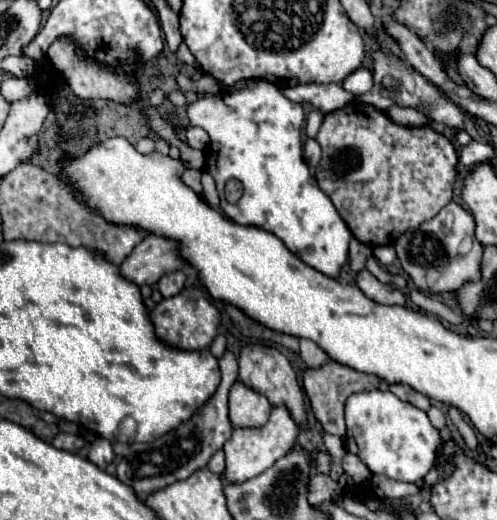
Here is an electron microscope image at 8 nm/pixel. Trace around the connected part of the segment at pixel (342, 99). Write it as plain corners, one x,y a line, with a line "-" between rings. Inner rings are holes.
328,83
328,85
296,85
296,87
284,87
280,89
290,101
302,103
308,101
318,109
324,109
324,113
332,113
340,107
346,107
350,101
354,101
354,95
348,95
342,85

